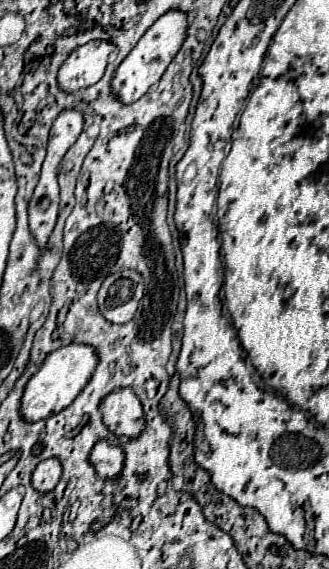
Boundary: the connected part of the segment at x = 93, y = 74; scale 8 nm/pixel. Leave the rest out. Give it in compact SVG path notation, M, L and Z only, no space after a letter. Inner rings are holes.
M89 41L75 49L59 69L59 87L75 91L95 85L103 77L107 59L115 49L111 41Z

